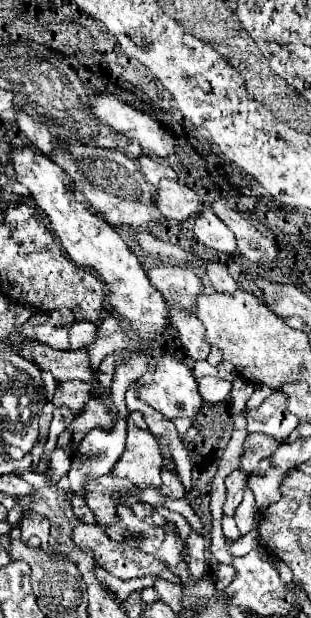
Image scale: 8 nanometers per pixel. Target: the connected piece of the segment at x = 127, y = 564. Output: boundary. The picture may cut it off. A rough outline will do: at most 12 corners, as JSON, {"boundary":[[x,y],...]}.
{"boundary":[[77,524],[71,540],[109,574],[131,580],[180,579],[155,556],[113,542],[97,526]]}

